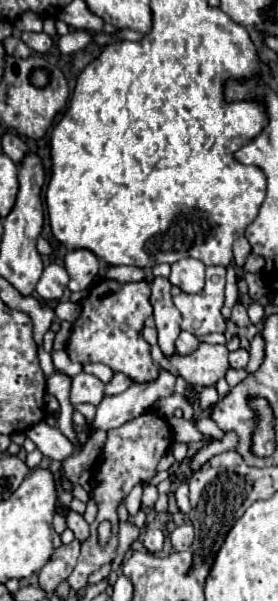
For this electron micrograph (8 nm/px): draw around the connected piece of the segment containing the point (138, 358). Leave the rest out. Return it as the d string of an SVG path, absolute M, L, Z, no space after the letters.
M113 280L95 282L87 300L81 304L81 316L73 324L73 332L67 344L69 358L79 364L107 364L113 372L127 374L133 382L153 382L159 376L159 366L151 360L149 344L141 336L143 322L147 316L151 316L149 296L151 288L145 280L129 284L117 284Z

